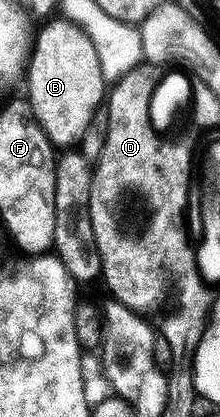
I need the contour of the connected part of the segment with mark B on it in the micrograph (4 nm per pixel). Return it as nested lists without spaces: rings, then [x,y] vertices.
[[[58,20],[49,22],[36,31],[31,43],[31,53],[27,59],[27,78],[29,74],[29,94],[27,101],[31,104],[37,125],[57,148],[73,148],[80,143],[83,132],[93,122],[93,117],[102,109],[107,98],[107,83],[99,68],[99,58],[95,56],[94,45],[72,22]]]

